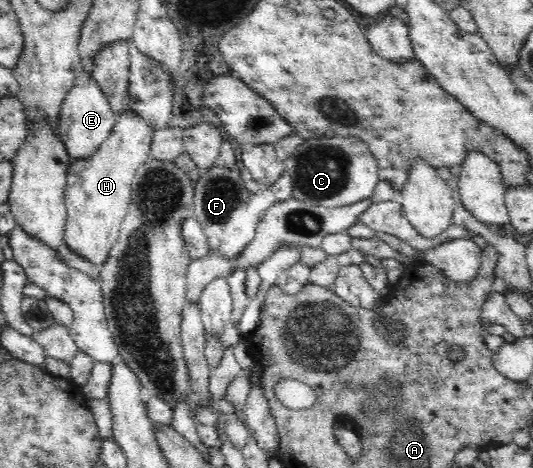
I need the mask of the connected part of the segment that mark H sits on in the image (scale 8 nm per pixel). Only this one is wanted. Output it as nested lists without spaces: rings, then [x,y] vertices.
[[[127,107],[117,115],[111,135],[93,155],[79,157],[70,163],[64,198],[68,215],[64,242],[95,265],[103,265],[117,243],[121,224],[131,203],[137,168],[151,159],[152,137],[156,130],[155,126],[141,120],[135,110]]]

